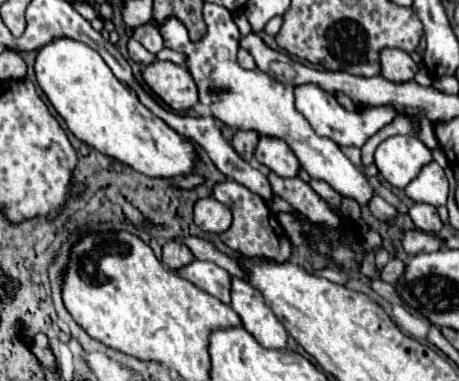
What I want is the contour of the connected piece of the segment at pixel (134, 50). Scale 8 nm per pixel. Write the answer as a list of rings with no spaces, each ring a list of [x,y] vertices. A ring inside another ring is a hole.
[[[129,39],[129,43],[127,43],[127,51],[129,51],[129,57],[131,57],[135,63],[143,65],[143,67],[155,61],[155,55],[149,53],[149,51],[147,51],[139,41],[135,41],[135,39]]]

